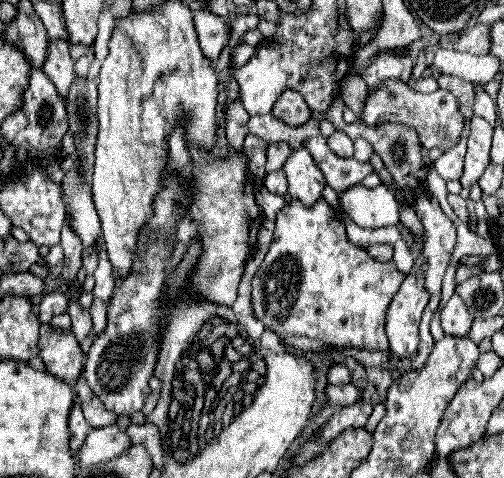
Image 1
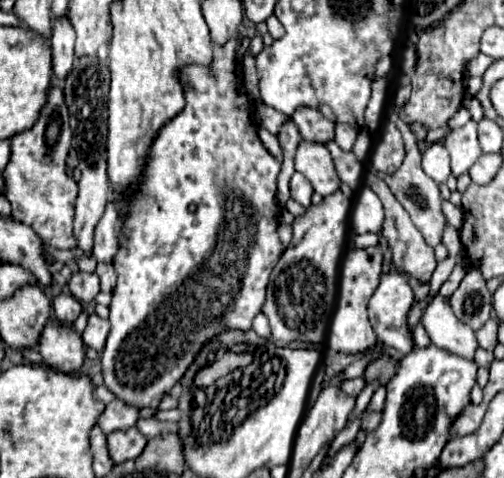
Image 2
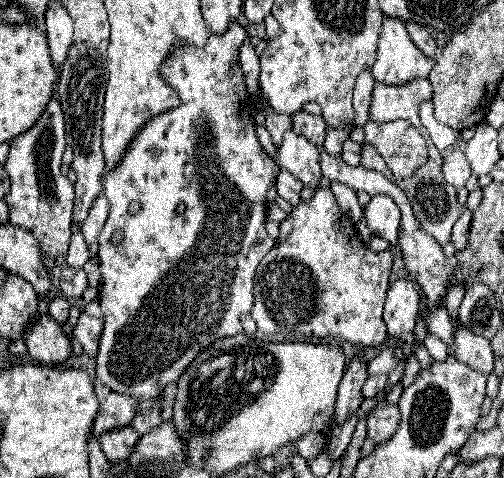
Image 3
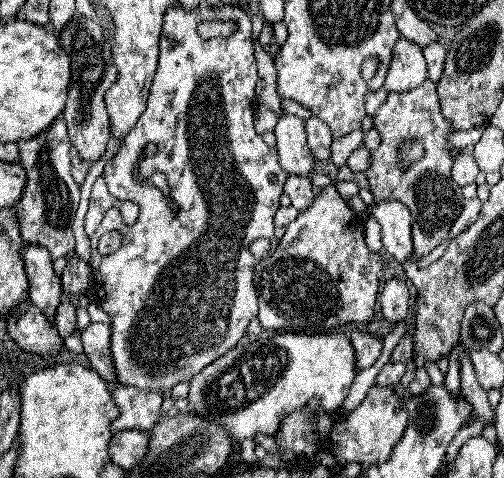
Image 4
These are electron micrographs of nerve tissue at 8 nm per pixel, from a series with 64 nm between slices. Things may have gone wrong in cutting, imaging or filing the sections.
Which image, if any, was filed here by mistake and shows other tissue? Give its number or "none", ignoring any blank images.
none

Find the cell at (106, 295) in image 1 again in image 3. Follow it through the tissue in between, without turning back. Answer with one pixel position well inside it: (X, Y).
(91, 268)

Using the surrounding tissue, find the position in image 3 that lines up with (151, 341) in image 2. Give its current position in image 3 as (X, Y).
(140, 339)

